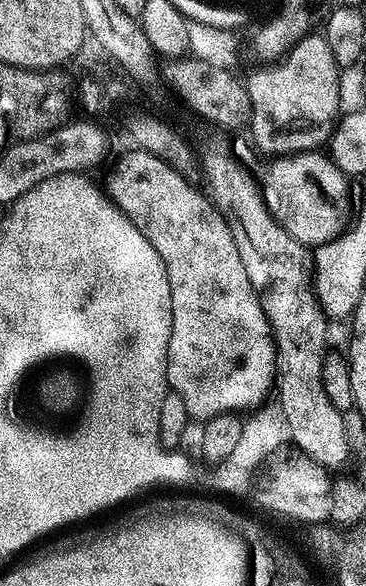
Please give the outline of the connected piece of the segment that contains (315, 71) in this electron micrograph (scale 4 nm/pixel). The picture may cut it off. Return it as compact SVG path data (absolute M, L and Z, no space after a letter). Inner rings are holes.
M323 34L305 35L279 62L265 67L268 67L265 71L254 74L246 81L252 106L250 132L257 149L267 157L280 157L285 153L323 148L331 140L342 111L342 69L334 61Z

